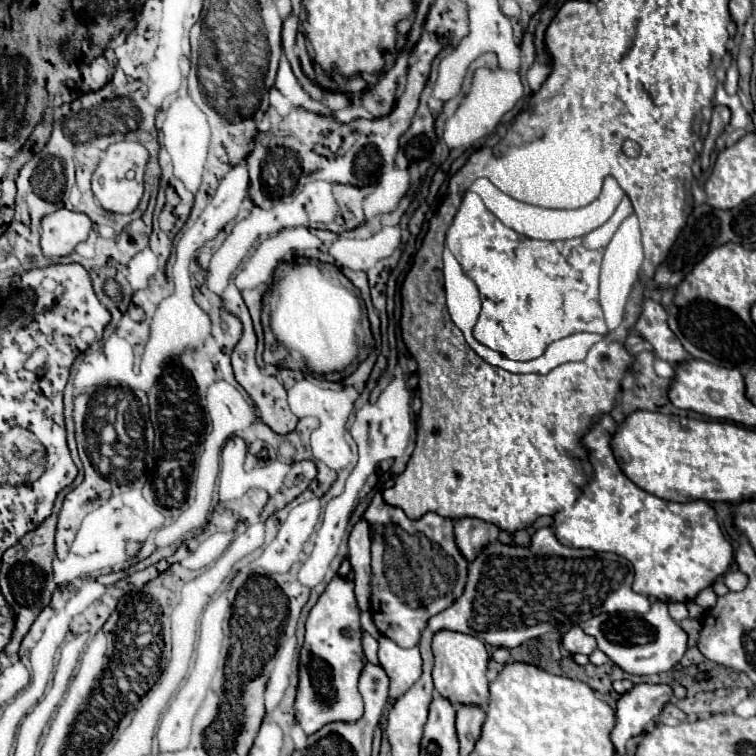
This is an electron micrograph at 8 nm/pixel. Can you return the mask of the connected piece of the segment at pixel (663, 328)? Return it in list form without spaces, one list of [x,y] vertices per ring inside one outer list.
[[[645,299],[643,313],[635,323],[635,329],[641,333],[643,339],[653,345],[655,355],[659,359],[671,365],[679,365],[689,359],[687,351],[683,351],[683,345],[679,343],[679,339],[675,339],[675,333],[669,329],[667,311],[659,303]]]

